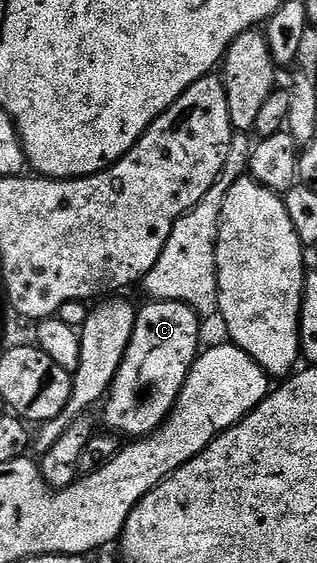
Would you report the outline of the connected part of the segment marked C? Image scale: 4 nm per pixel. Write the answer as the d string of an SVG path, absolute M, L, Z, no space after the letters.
M148 299L146 303L138 309L132 340L102 405L103 420L111 427L108 429L123 438L149 436L164 424L201 351L201 318L193 309L172 300Z

